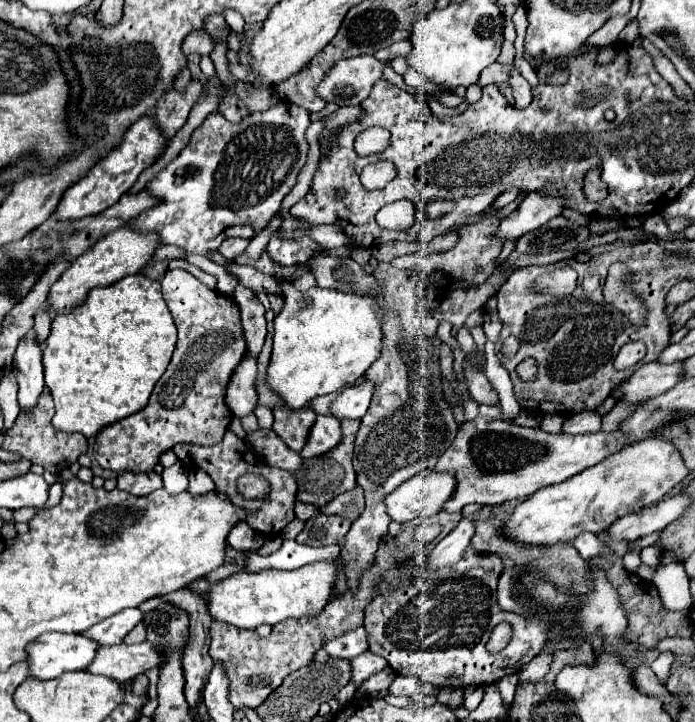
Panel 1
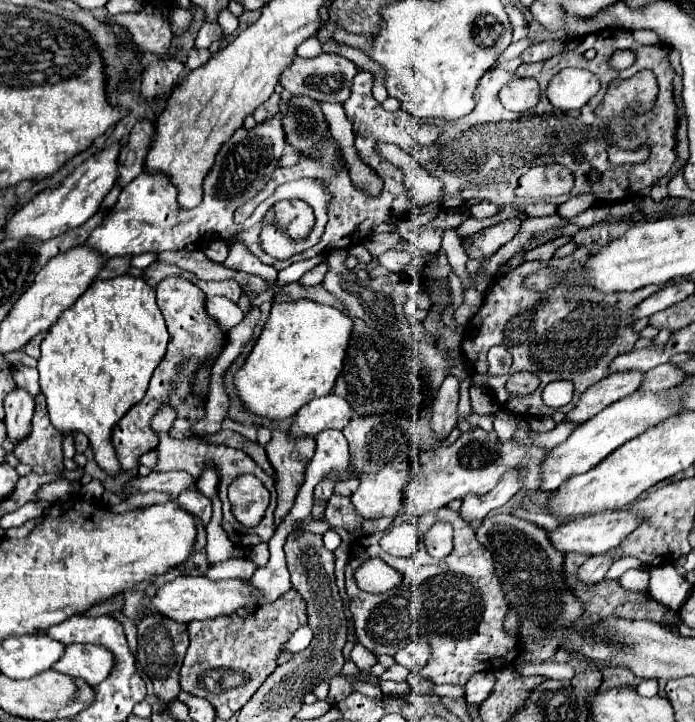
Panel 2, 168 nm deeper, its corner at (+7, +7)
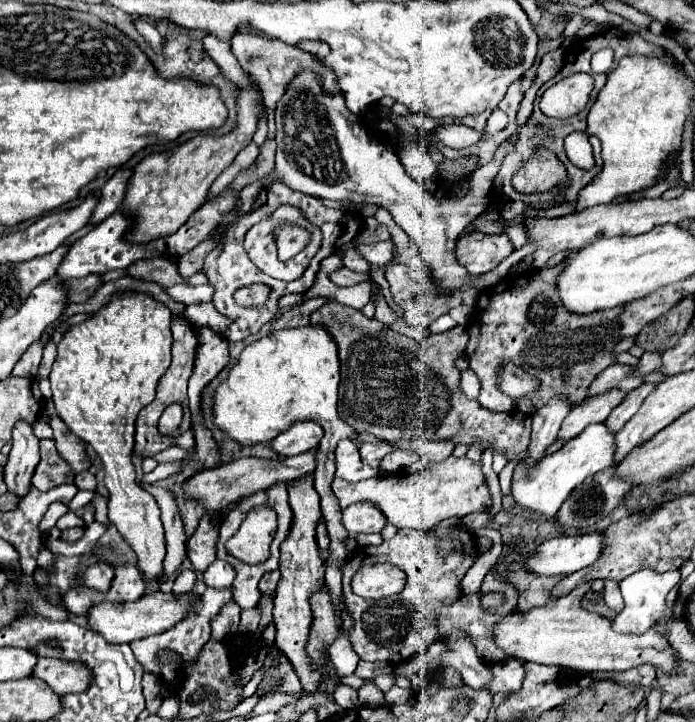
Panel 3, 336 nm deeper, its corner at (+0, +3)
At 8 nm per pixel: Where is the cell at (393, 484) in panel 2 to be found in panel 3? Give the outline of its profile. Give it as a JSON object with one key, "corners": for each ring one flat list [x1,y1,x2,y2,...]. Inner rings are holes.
{"corners":[[352,504,342,510,342,526,348,530,350,536,380,532,384,524,384,516,380,516,380,512,372,508,372,504]]}

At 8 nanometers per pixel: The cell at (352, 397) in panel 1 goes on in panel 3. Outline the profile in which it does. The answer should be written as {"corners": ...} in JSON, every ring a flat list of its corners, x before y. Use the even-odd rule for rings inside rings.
{"corners":[[304,422,304,424,294,424,288,428,288,432,282,432,270,442,270,448,280,454,280,456,296,456,300,452,308,452,308,448,316,448,318,442,322,440,324,430,320,424]]}

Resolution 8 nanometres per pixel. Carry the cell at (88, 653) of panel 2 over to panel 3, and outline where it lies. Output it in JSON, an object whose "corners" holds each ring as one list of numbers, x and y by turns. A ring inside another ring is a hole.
{"corners":[[38,658,32,676,46,682,56,694,80,692,84,684,88,684,88,668,80,668,80,664,68,664,64,660]]}

